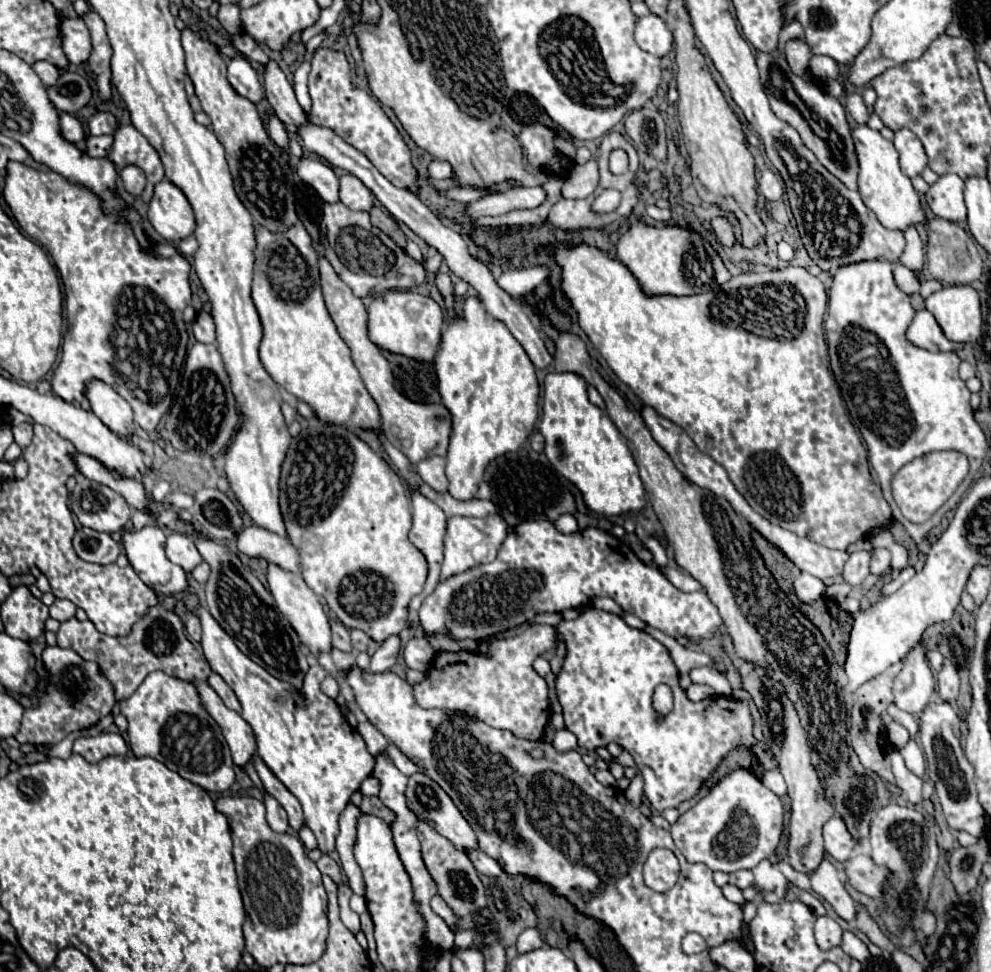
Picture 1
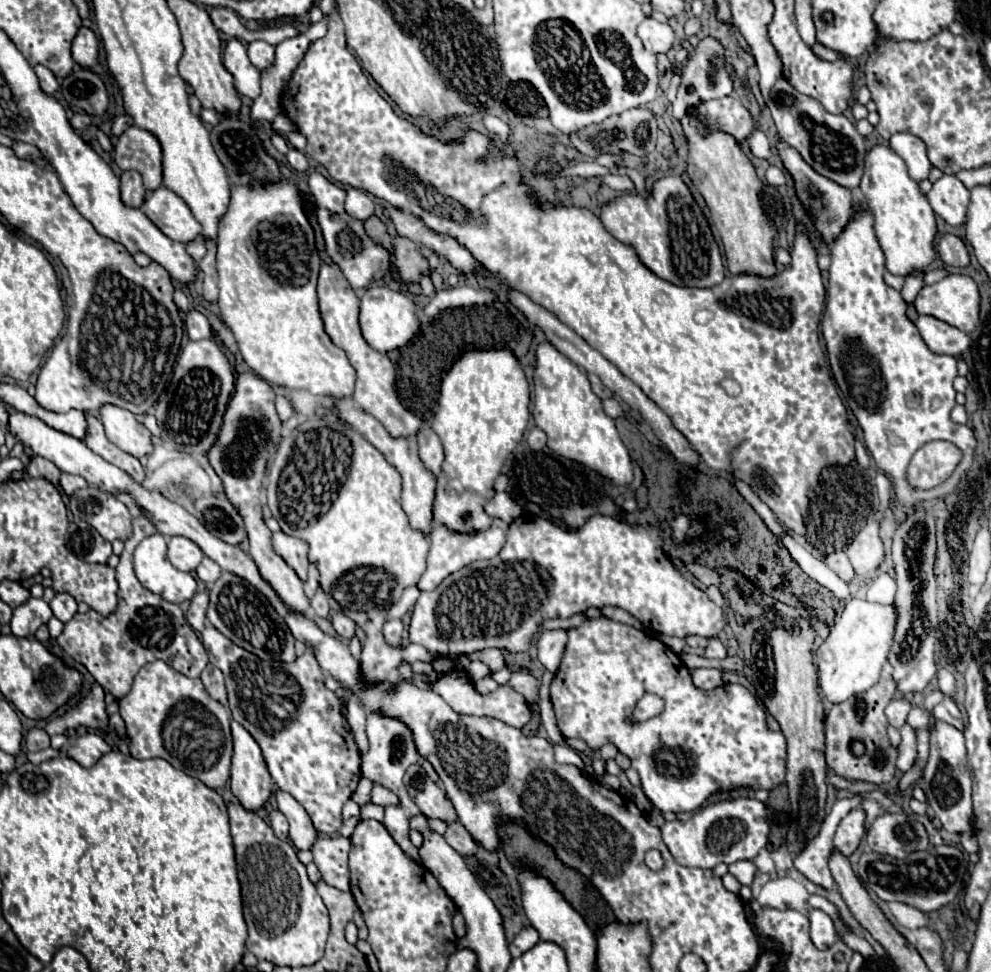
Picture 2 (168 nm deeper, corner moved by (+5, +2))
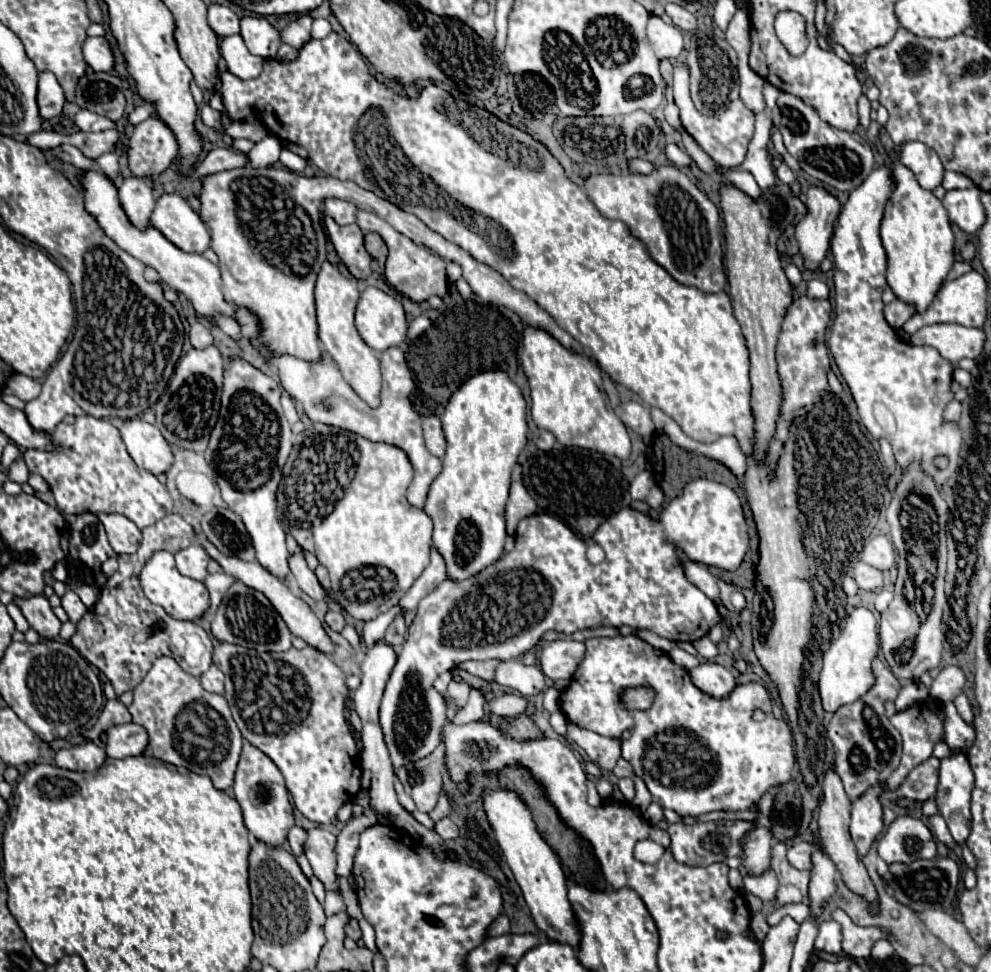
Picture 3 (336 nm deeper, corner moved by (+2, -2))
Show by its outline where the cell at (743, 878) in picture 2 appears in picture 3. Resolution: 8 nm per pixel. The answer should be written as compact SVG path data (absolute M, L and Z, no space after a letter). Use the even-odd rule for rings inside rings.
M764 872L762 876L748 876L744 874L744 888L746 892L758 896L762 902L776 902L776 894L778 894L778 878L776 874Z

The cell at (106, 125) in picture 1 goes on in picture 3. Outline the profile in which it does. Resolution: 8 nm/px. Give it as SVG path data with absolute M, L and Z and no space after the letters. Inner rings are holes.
M115 152L103 154L96 160L97 169L110 180L114 180L119 173L119 157Z

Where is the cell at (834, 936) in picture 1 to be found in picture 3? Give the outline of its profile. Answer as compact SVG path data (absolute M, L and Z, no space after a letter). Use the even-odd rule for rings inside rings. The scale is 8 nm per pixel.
M834 920L830 922L822 922L818 926L818 936L816 936L816 942L814 942L814 948L818 952L830 952L830 954L836 954L836 952L842 952L842 926Z

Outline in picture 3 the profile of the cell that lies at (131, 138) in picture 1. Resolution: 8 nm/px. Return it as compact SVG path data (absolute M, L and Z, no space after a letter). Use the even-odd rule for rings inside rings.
M150 116L136 126L128 150L128 162L134 176L158 176L176 156L176 136L158 116Z

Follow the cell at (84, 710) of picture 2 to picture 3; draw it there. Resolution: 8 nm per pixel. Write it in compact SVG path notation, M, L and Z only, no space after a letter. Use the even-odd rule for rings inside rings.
M134 722L126 726L114 726L106 730L106 754L110 758L128 758L128 756L142 756L148 746L148 734L144 726Z

